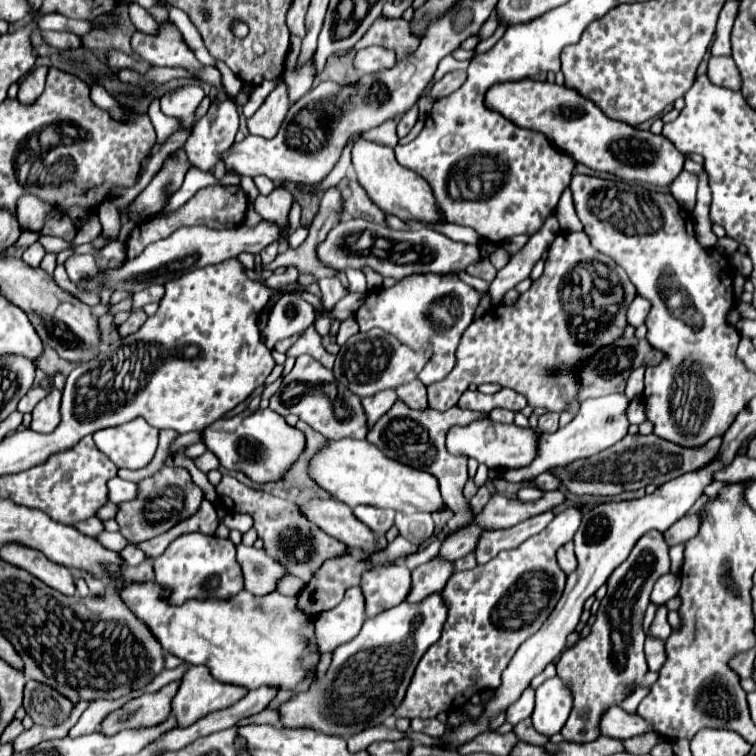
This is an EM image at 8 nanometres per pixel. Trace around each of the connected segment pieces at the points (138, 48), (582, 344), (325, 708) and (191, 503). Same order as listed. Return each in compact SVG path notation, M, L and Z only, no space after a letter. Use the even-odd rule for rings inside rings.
M163 23L159 35L145 35L145 33L135 33L131 39L133 53L153 65L159 67L185 67L193 71L203 83L215 85L223 91L221 83L221 73L215 67L203 67L197 59L195 53L185 45L181 31L175 25Z
M559 233L555 241L549 247L549 255L545 259L545 271L543 275L531 283L531 289L527 289L513 305L495 305L491 307L479 321L473 321L469 329L461 337L461 345L457 347L457 365L453 367L453 373L445 377L445 381L437 381L427 387L429 395L429 407L437 411L447 411L453 405L457 405L459 397L471 383L499 383L501 387L511 387L519 393L523 393L529 399L531 407L545 407L549 411L563 411L569 409L573 413L579 411L579 401L575 401L575 393L579 389L577 381L571 375L573 367L579 367L589 355L593 355L597 349L609 345L613 339L621 337L623 327L627 325L625 313L629 303L635 299L635 287L629 281L627 273L611 265L611 259L603 259L605 265L613 267L619 285L623 289L623 297L619 301L617 313L607 313L607 319L601 323L603 329L587 335L587 339L579 341L575 331L571 329L571 319L565 307L561 305L561 281L565 281L565 275L583 263L585 253L595 253L595 259L599 253L591 247L587 233ZM549 367L559 367L557 377L547 375Z
M439 593L419 603L405 601L373 619L365 619L361 633L333 651L327 673L315 679L307 691L293 695L277 707L281 725L315 729L337 737L351 737L367 727L383 725L401 705L419 659L439 641L445 619L447 607Z
M161 469L153 477L147 477L145 481L137 483L137 501L119 503L115 521L119 523L119 533L129 543L143 543L149 541L165 531L169 531L173 525L183 521L185 517L191 517L197 513L199 505L203 501L201 489L191 481L191 475L187 469Z

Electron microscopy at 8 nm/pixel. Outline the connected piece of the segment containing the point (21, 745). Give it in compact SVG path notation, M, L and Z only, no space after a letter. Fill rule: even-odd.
M77 701L73 707L73 713L69 713L67 721L61 725L53 725L53 727L45 727L45 725L33 725L31 729L23 731L17 739L15 739L15 751L23 751L23 749L31 749L33 745L41 743L43 739L55 739L55 737L65 737L69 733L69 729L79 721L81 713L87 709L89 701Z

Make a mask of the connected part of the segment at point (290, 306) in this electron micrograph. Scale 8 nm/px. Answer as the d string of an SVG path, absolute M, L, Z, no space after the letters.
M283 295L269 313L269 321L263 331L263 341L269 349L273 349L277 341L305 331L309 325L313 325L313 321L313 305L309 305L297 295Z

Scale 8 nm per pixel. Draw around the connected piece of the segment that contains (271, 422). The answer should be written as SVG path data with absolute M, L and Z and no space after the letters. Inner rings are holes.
M245 409L233 417L217 419L213 425L201 431L201 439L225 469L243 471L253 483L277 481L281 473L293 465L297 453L301 453L305 447L305 437L301 431L289 427L285 419L271 409Z

